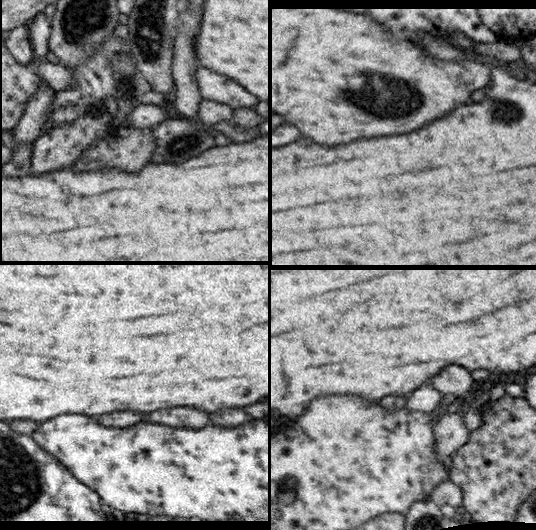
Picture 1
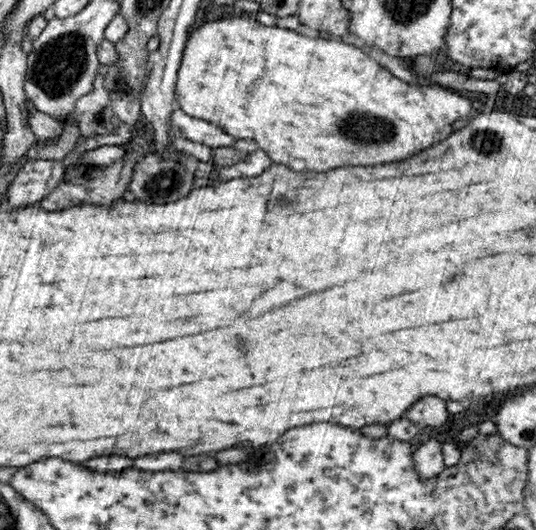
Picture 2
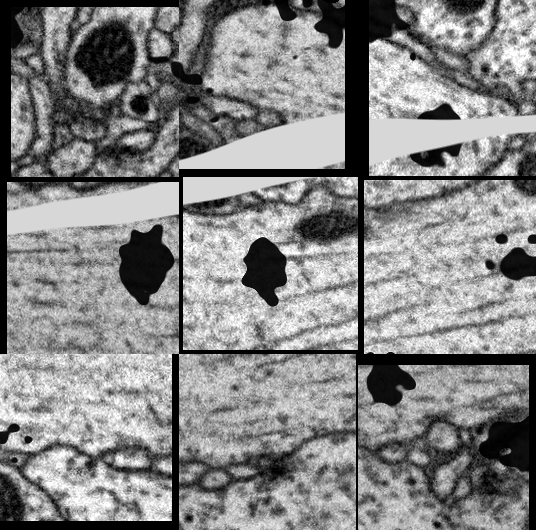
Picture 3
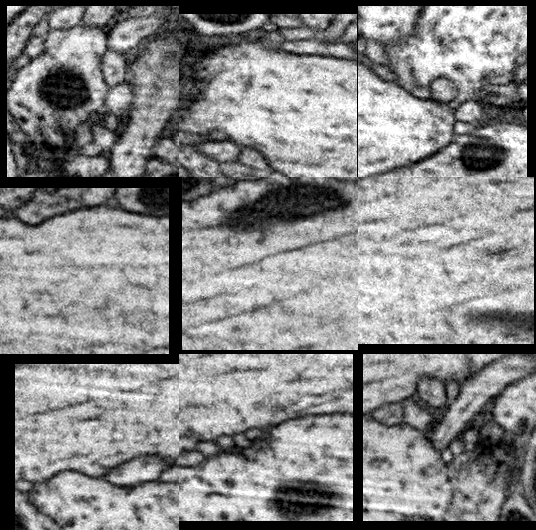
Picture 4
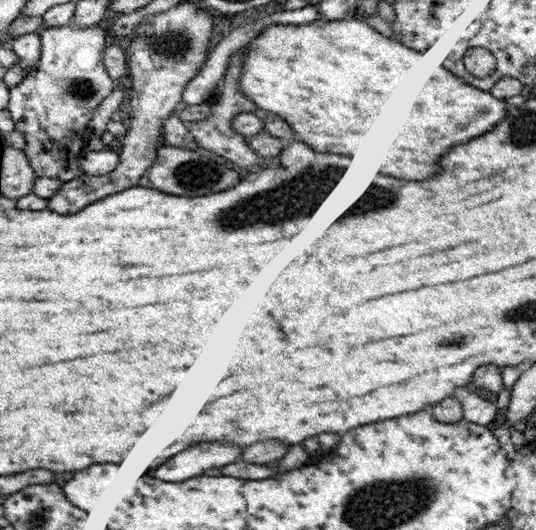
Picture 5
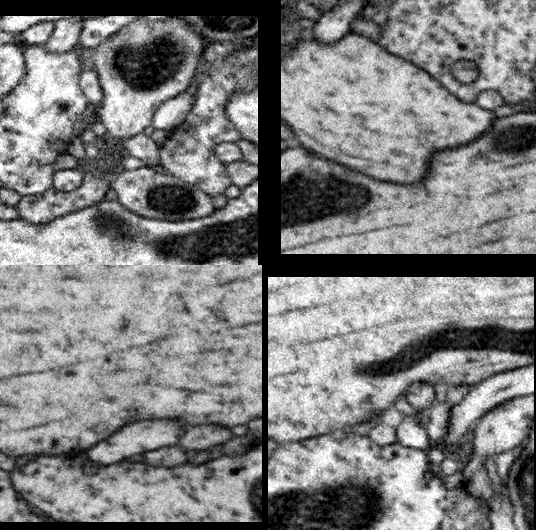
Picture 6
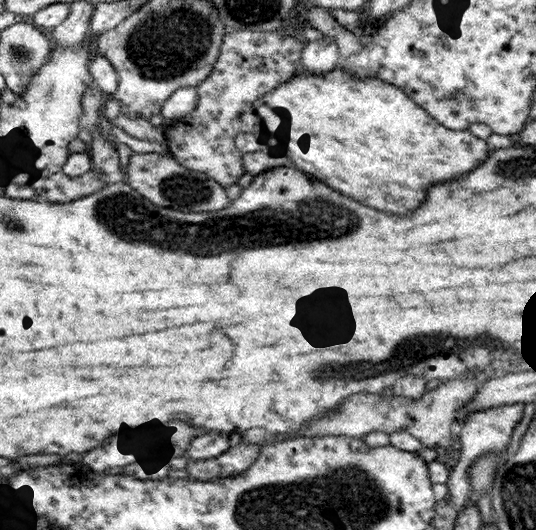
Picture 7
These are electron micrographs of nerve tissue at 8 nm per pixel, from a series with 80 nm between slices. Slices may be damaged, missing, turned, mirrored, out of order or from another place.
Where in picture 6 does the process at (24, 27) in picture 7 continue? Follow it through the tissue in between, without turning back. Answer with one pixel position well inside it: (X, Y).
(7, 69)

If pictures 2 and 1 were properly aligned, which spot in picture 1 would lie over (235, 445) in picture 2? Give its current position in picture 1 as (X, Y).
(257, 397)

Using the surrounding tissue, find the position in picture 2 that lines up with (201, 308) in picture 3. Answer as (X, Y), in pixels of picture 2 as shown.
(170, 302)

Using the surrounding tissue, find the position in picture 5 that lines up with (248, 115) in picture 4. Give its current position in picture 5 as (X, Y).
(263, 87)

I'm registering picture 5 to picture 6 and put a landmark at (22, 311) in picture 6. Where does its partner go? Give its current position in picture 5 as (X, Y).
(51, 316)

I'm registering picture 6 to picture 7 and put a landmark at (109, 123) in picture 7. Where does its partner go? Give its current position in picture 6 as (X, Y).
(96, 138)

